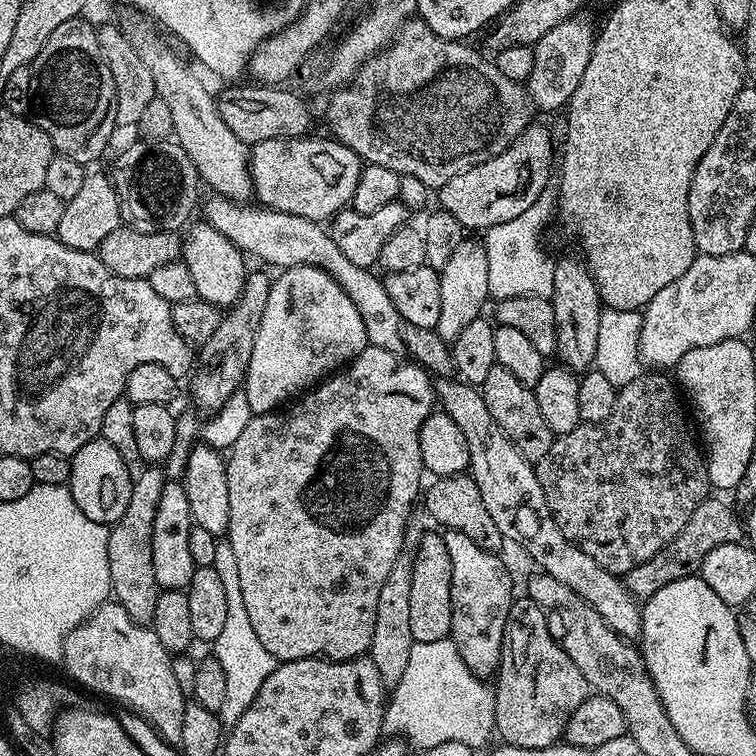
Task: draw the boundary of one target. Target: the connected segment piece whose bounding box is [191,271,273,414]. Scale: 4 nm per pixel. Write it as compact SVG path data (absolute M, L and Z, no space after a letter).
M249 271L244 278L242 294L232 307L221 315L218 330L210 334L206 343L199 345L198 363L191 377L192 400L204 414L214 413L226 406L229 398L241 391L244 376L250 366L250 354L254 354L254 338L258 334L258 326L262 326L262 313L266 310L266 301L270 299L272 281L271 275Z

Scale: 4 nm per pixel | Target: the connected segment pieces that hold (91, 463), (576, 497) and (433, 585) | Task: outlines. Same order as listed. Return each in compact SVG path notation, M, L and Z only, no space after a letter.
M103 438L86 442L86 446L73 452L70 459L72 465L66 487L71 492L74 502L78 502L78 510L82 510L82 514L86 514L86 518L99 524L109 526L115 524L118 518L122 518L122 514L126 514L126 505L130 502L130 490L134 476L131 471L128 473L129 461L124 460L122 454L118 454L118 450L114 450L114 446L110 446L110 442L106 442Z
M648 370L634 378L634 382L626 382L616 393L614 414L607 422L582 422L570 430L570 434L555 437L550 451L534 465L548 509L564 537L594 558L598 566L617 574L642 566L646 558L654 558L658 550L684 529L686 522L690 522L690 514L710 496L705 453L694 432L692 437L688 429L685 405L682 400L680 405L676 397L677 385L664 376L667 375L663 371Z
M425 531L424 537L411 553L410 634L415 642L438 642L449 639L452 627L450 606L450 553L439 531Z

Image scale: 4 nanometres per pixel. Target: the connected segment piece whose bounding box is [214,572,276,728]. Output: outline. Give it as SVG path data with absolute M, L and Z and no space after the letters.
M219 572L218 578L224 576L222 587L226 589L226 623L222 625L222 634L214 641L214 657L222 664L226 674L226 693L220 710L219 720L225 727L231 728L238 718L249 708L250 702L257 696L262 682L273 672L276 661L258 642L254 626L246 614L246 605L242 602L242 585L238 582L238 572Z

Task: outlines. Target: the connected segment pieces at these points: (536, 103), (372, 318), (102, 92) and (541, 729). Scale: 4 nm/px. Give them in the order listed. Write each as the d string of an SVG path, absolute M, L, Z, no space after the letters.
M580 14L571 16L552 30L547 30L532 48L534 70L530 70L526 91L533 109L556 112L560 108L561 111L571 102L574 90L578 90L578 82L582 82L582 74L590 62L597 34L594 24L592 28L591 22L582 17Z
M212 194L209 197L202 204L203 219L214 226L218 234L226 234L226 238L230 238L230 242L234 242L241 252L249 257L257 256L264 264L273 264L276 270L305 264L328 272L342 286L350 302L354 302L354 310L362 314L369 345L397 354L405 351L406 341L402 331L404 319L398 314L398 306L390 302L390 294L386 294L383 279L379 275L376 277L372 268L354 266L354 262L350 262L350 258L338 250L338 242L334 242L331 231L323 223L263 206L251 208L251 203L227 200L224 196Z
M85 18L62 22L34 61L34 122L50 138L53 149L85 166L103 154L116 123L116 91L110 66L98 50L97 25Z
M529 598L517 599L513 603L510 614L506 618L506 630L504 631L504 645L502 646L502 654L500 655L500 667L498 669L498 681L500 685L495 685L494 691L496 694L496 727L494 729L497 737L505 744L513 744L514 746L522 746L523 748L545 748L551 744L557 743L564 735L564 727L570 718L570 714L574 714L574 710L578 710L578 706L582 706L582 702L590 694L590 686L586 682L586 678L582 678L582 670L578 670L578 666L574 666L574 662L567 656L561 641L555 636L552 637L552 632L548 629L549 613L545 611L539 604Z

